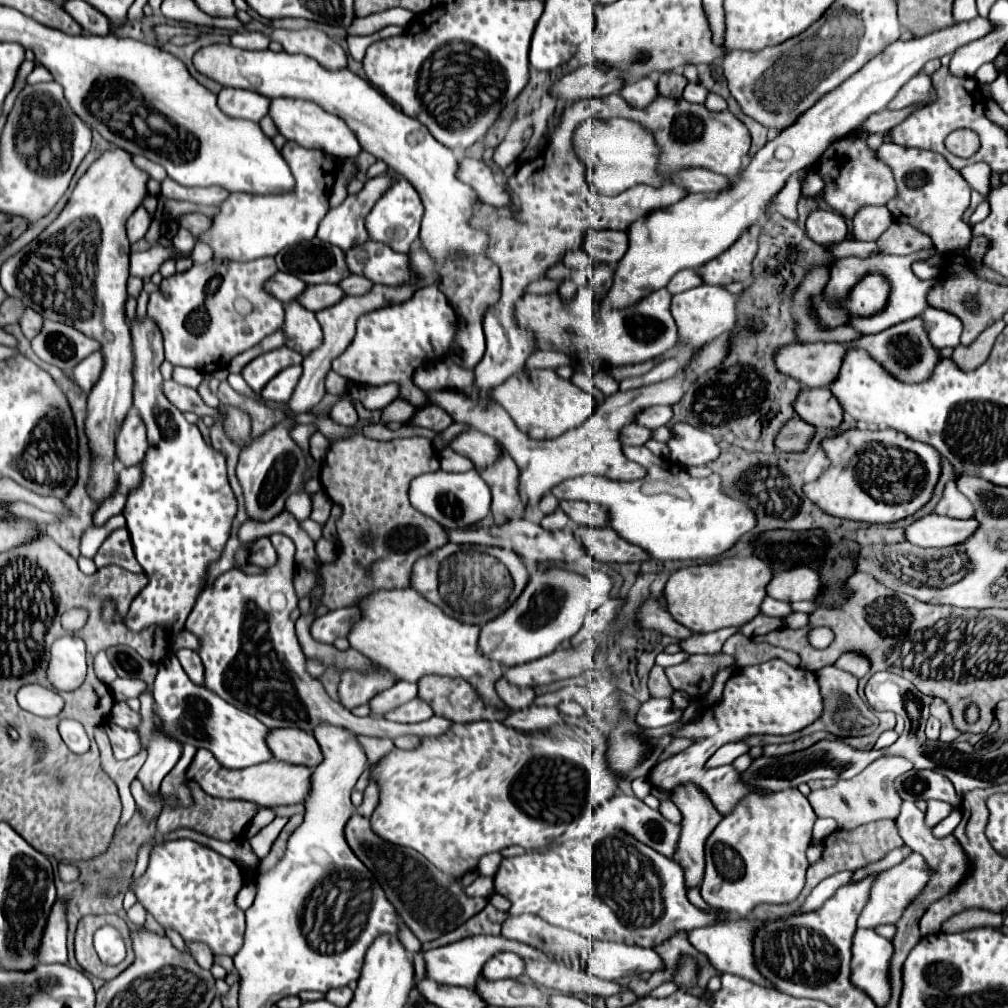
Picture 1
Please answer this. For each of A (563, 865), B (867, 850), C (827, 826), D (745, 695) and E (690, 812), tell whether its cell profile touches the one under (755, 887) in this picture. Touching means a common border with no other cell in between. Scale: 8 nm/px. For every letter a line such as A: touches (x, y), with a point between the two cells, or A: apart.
A: touches (721, 911)
B: touches (785, 902)
C: touches (812, 827)
D: touches (738, 802)
E: touches (704, 849)

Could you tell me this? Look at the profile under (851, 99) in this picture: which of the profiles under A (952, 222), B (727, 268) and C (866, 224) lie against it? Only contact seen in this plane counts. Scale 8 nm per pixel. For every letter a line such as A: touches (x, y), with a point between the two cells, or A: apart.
A: apart
B: touches (728, 248)
C: apart

